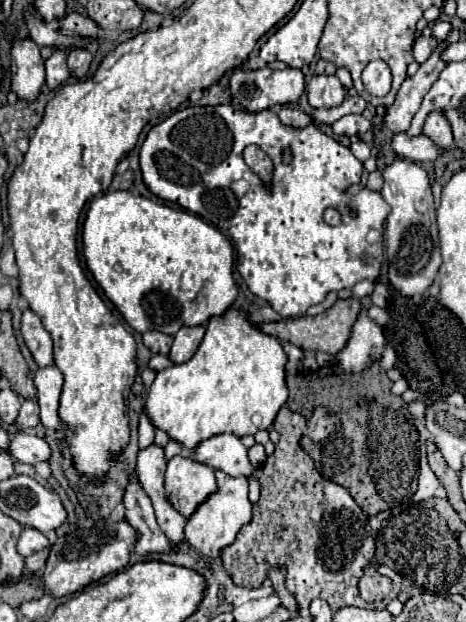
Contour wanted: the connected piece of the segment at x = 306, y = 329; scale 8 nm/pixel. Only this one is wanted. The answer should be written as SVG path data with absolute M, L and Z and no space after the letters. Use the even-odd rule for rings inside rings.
M356 298L348 300L336 300L334 306L324 310L318 316L300 316L300 318L290 318L290 320L278 320L278 322L256 322L256 326L268 334L278 338L280 342L290 342L296 344L302 350L312 350L312 352L326 352L326 354L336 354L344 348L344 344L350 338L350 328L360 312L360 302Z

